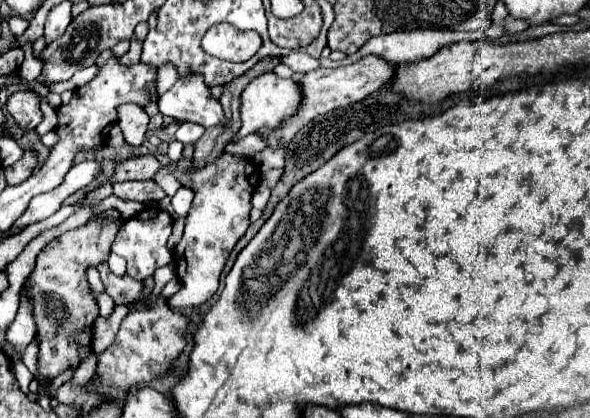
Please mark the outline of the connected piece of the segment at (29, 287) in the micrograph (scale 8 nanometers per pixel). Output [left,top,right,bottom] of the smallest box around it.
[23,220,121,394]

